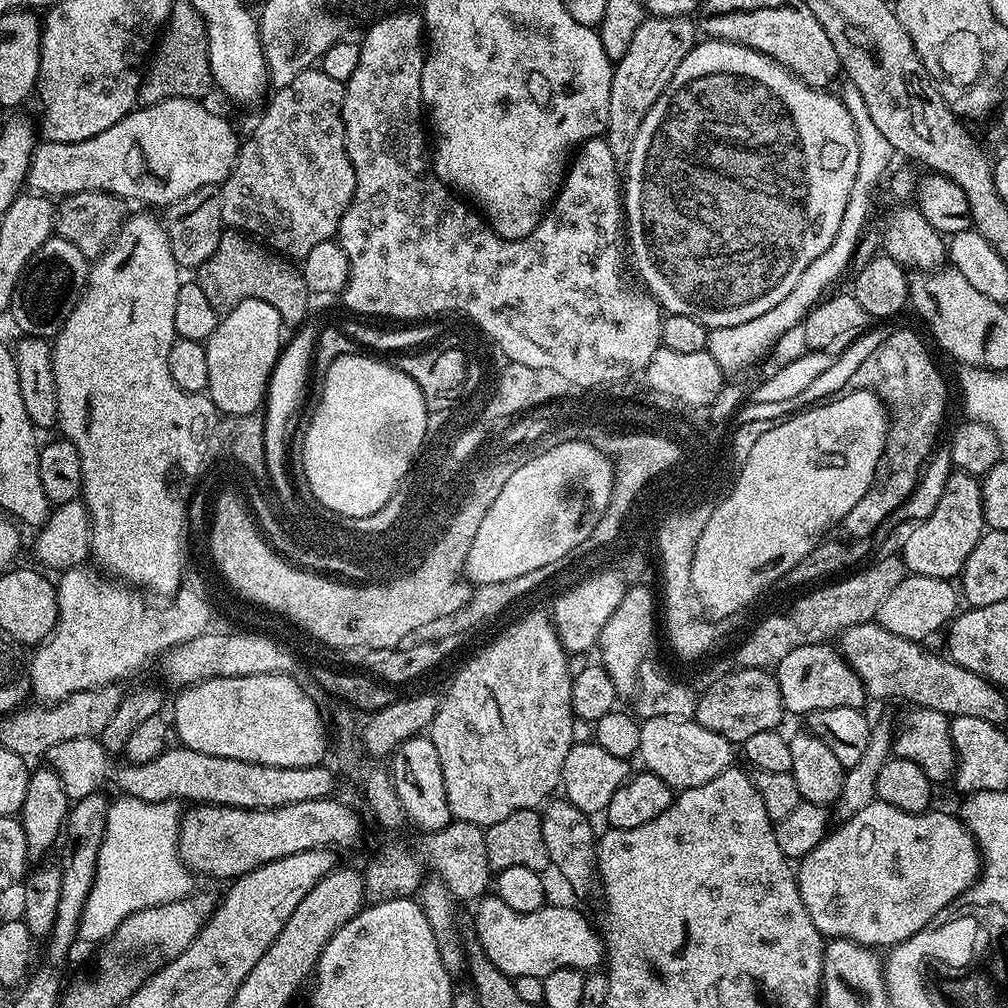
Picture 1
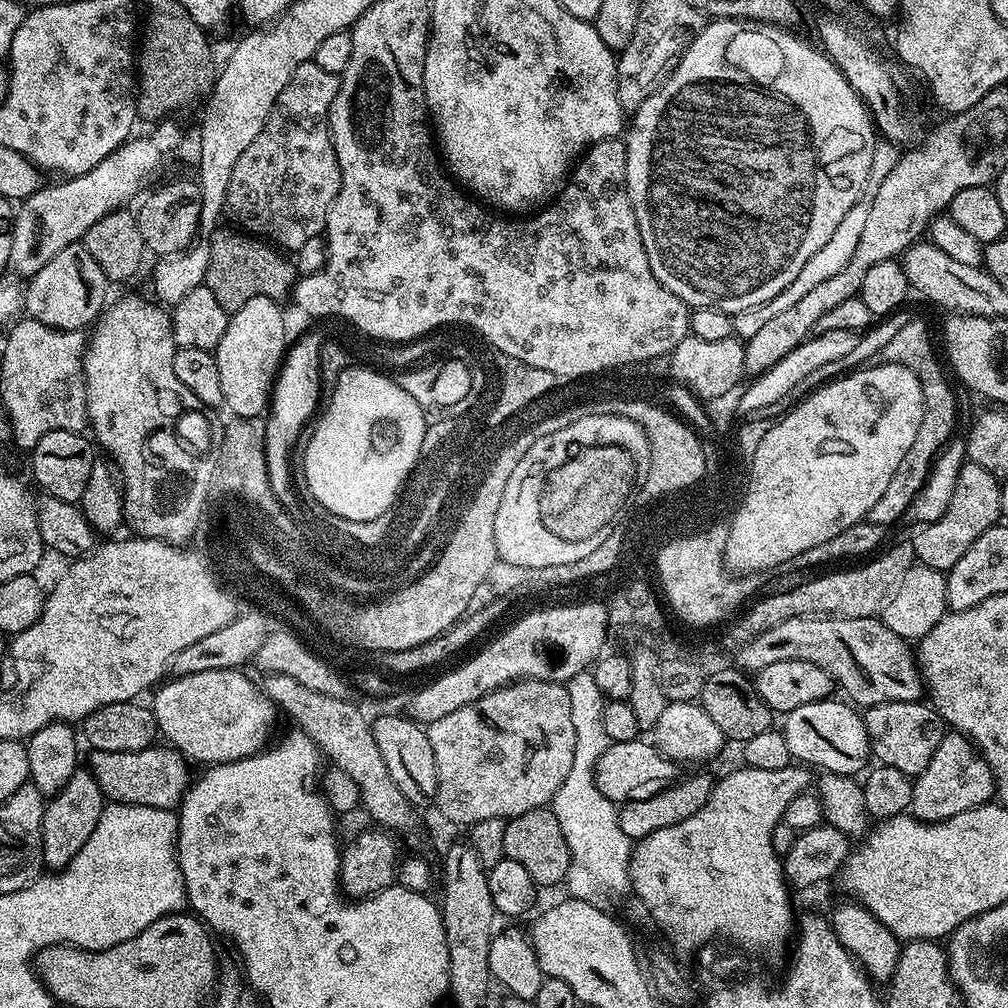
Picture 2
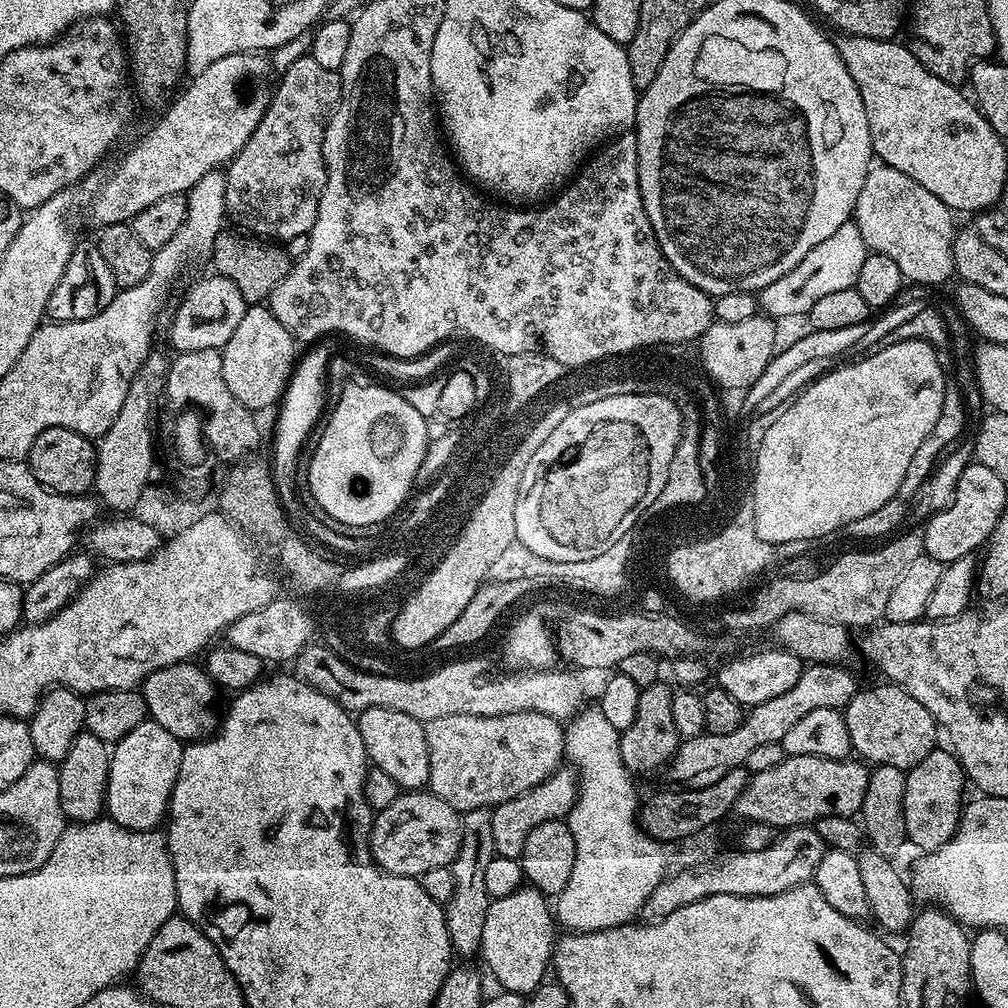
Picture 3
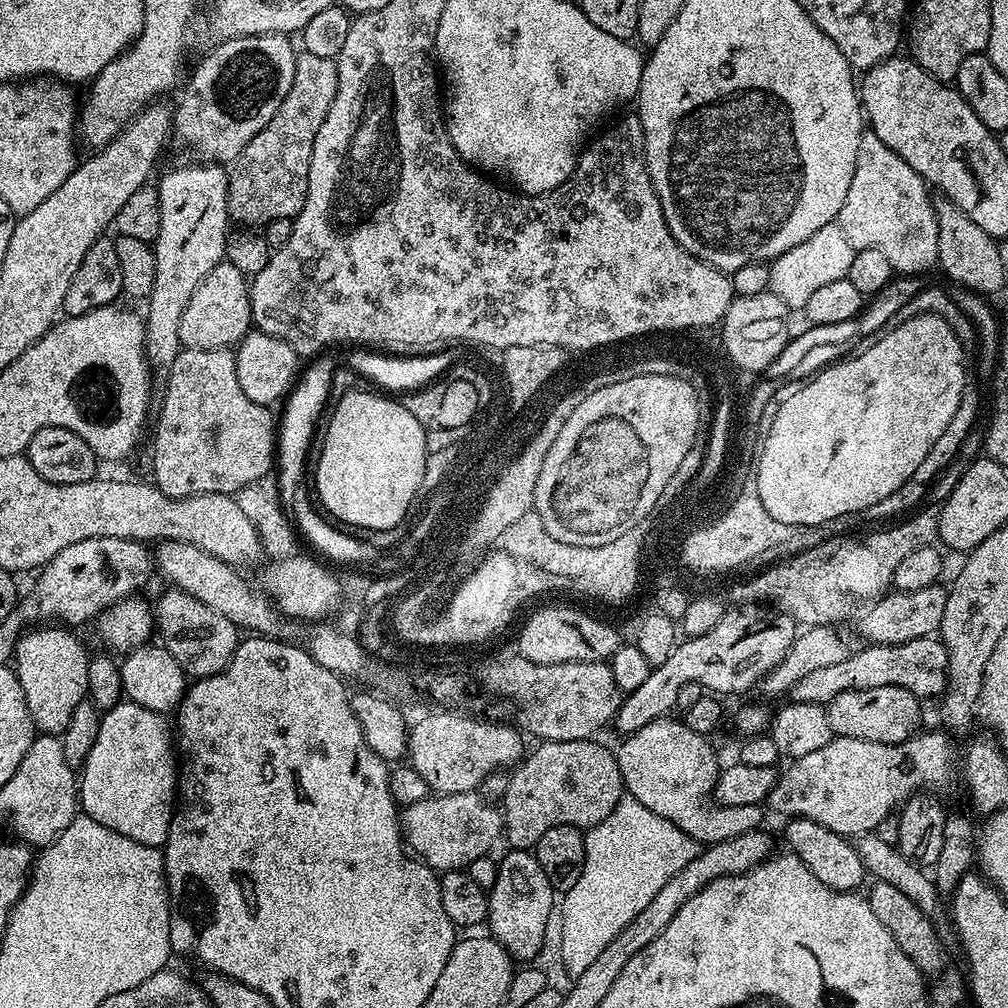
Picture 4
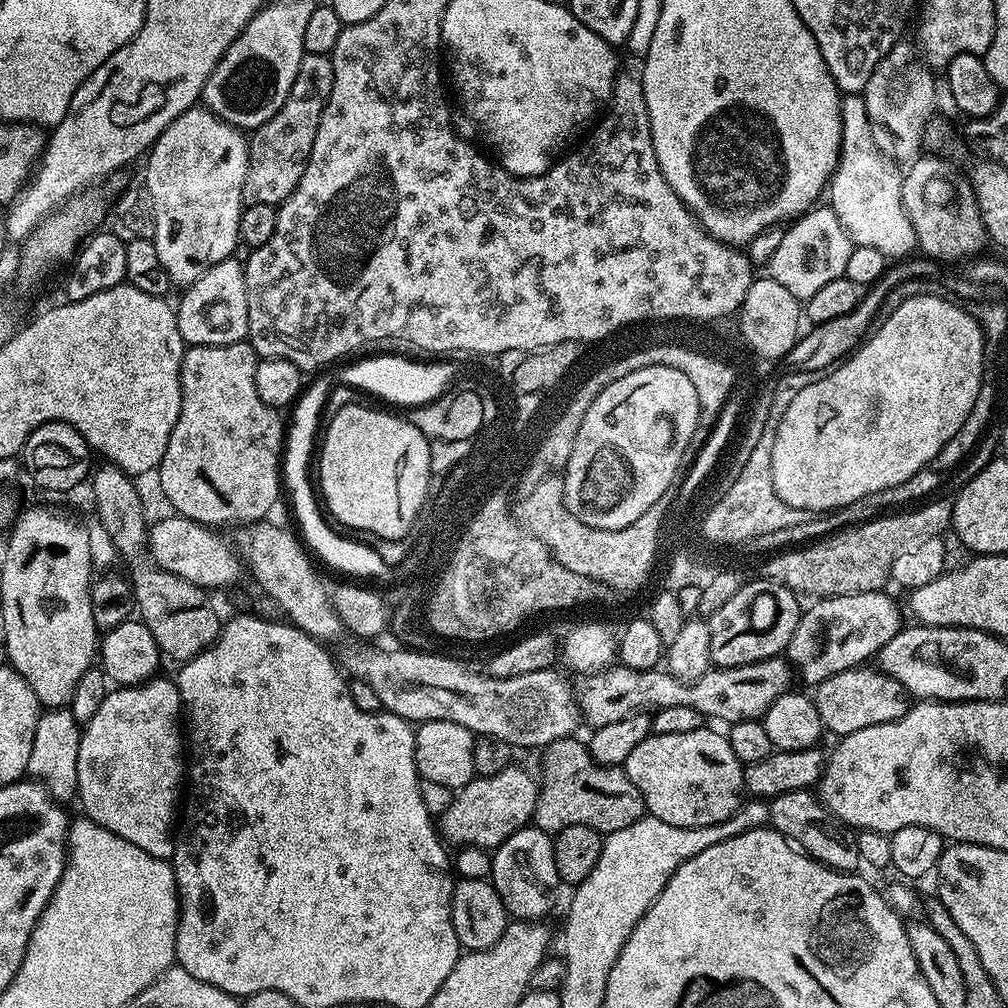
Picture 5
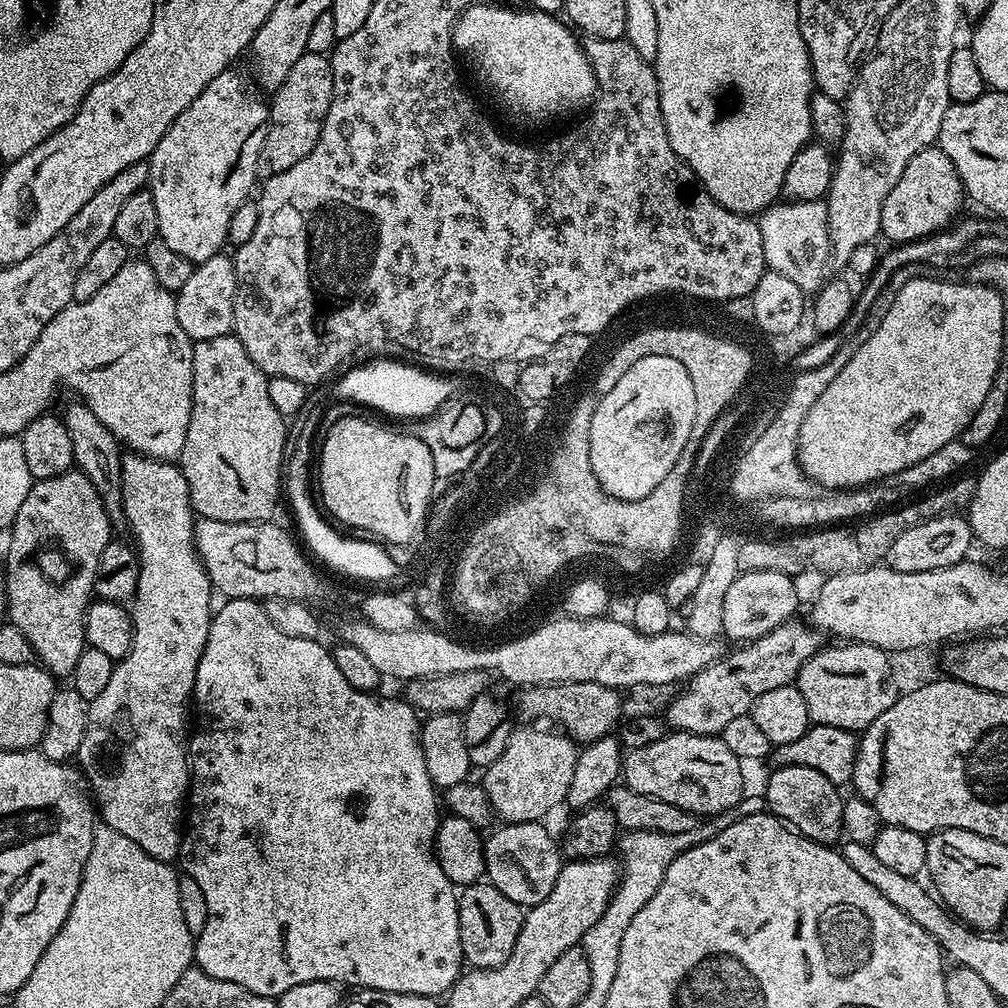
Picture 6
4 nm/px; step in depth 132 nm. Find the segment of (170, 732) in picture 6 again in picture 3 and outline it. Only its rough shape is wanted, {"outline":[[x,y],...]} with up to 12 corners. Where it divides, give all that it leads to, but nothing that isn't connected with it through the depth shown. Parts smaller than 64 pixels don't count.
{"outline":[[151,718],[110,748],[107,819],[165,823],[185,745]]}

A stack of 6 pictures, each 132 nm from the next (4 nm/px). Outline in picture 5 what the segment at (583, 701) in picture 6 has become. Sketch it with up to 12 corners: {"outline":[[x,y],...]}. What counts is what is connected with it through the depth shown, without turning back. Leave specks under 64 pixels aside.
{"outline":[[408,646],[338,656],[406,721],[454,722],[516,750],[575,737],[552,668],[479,676]]}

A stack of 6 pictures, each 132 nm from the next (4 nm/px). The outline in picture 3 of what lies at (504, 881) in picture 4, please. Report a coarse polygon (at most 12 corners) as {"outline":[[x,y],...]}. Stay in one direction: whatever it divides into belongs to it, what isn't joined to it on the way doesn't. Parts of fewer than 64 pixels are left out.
{"outline":[[536,888],[489,903],[479,955],[503,991],[545,983],[557,936]]}

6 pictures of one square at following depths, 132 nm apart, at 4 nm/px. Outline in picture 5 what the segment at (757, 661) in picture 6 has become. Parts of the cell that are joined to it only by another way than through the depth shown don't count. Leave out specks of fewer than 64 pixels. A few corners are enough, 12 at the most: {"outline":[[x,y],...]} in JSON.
{"outline":[[887,591],[817,599],[786,659],[809,686],[900,633]]}

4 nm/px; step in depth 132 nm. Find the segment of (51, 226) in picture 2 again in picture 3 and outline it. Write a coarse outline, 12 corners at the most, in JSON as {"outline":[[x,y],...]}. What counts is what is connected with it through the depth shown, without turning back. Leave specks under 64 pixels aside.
{"outline":[[267,55],[218,58],[105,178],[128,224],[231,164],[272,100]]}

